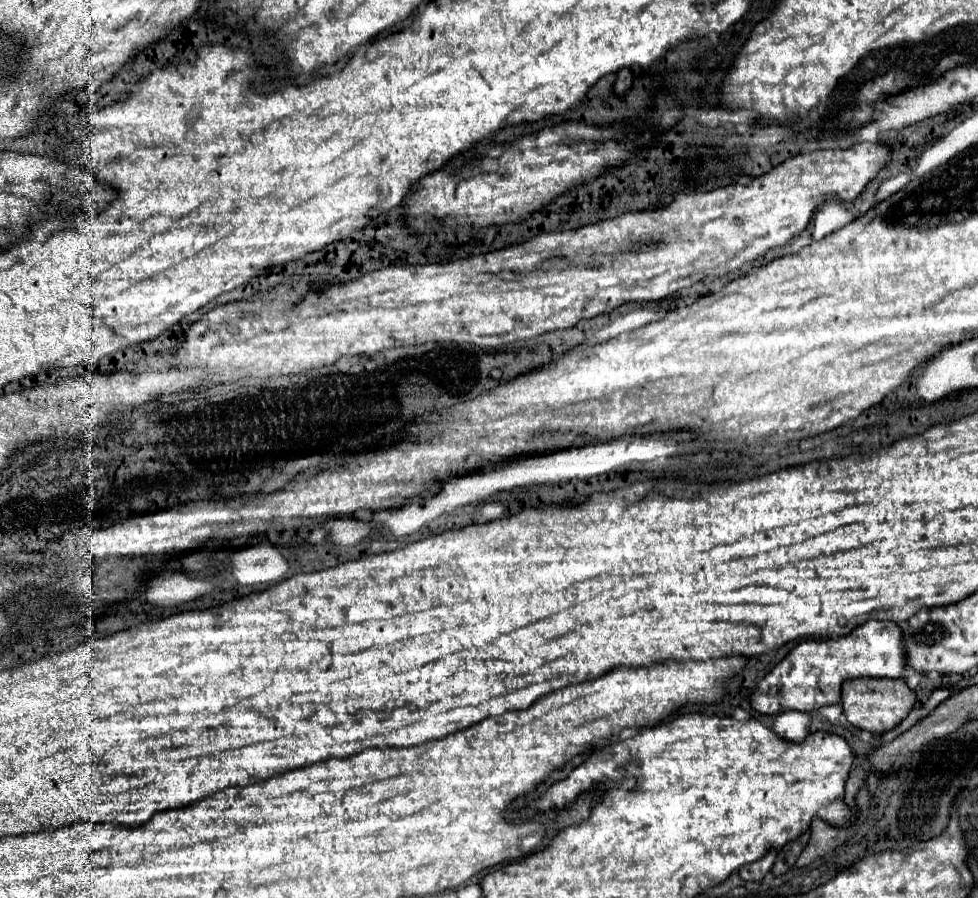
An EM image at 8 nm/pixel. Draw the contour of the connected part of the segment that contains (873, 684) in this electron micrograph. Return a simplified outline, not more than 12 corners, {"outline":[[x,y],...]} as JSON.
{"outline":[[852,679],[846,719],[870,733],[900,725],[916,701],[904,679]]}

